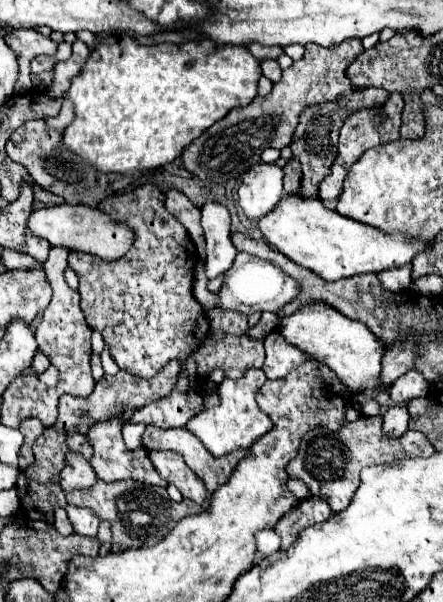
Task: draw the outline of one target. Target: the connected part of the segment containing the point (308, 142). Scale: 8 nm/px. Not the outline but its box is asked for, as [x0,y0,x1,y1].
[290,88,390,198]

